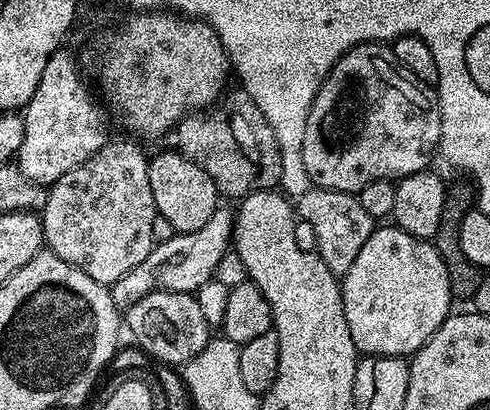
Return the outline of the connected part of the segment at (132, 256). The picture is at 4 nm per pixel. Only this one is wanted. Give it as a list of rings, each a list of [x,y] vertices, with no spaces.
[[[106,141],[104,147],[87,159],[87,163],[79,163],[79,167],[67,171],[67,175],[48,186],[48,190],[47,203],[39,213],[44,244],[60,259],[86,272],[96,283],[112,287],[131,271],[131,267],[139,267],[139,263],[149,257],[154,246],[151,223],[159,214],[155,195],[151,195],[149,157],[135,142]]]

